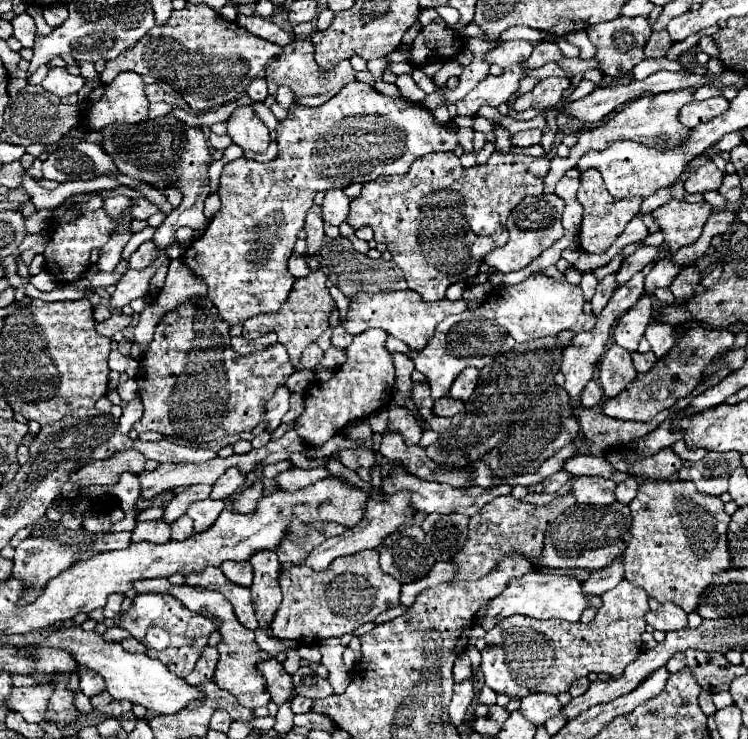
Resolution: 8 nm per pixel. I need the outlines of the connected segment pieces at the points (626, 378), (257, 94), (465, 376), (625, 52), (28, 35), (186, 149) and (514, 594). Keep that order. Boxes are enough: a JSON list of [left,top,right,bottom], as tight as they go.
[[599,343,637,395],[247,77,267,101],[449,367,479,401],[587,17,651,77],[11,13,35,47],[103,117,211,307],[479,571,601,629]]

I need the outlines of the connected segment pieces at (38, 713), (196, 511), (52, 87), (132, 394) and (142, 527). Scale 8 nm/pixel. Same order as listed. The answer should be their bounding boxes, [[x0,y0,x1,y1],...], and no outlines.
[[9,683,53,723],[187,499,225,531],[43,67,84,97],[117,379,139,401],[133,521,171,543]]

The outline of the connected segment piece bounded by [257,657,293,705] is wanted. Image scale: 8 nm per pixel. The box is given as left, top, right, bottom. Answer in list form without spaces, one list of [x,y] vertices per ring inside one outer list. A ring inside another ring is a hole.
[[[271,657],[267,661],[261,661],[257,665],[257,671],[267,681],[267,691],[271,693],[271,697],[277,705],[281,705],[283,701],[289,699],[293,683],[291,683],[291,675],[285,671],[281,661],[277,661],[275,657]]]

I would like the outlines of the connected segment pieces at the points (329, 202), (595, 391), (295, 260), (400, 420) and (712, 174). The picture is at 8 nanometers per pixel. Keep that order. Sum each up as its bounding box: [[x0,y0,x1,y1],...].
[[321,189,349,225],[579,379,603,409],[289,255,311,277],[387,405,423,445],[685,161,723,193]]

